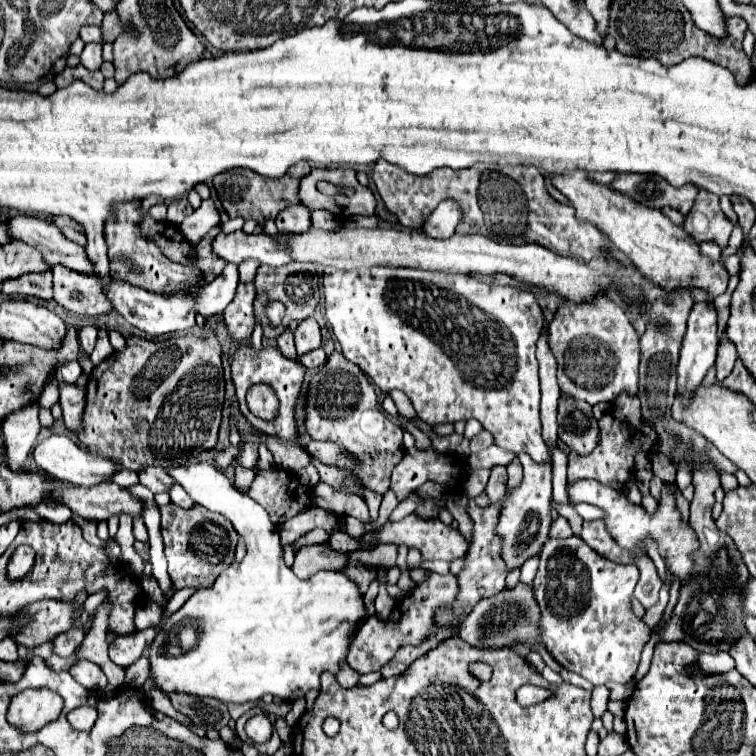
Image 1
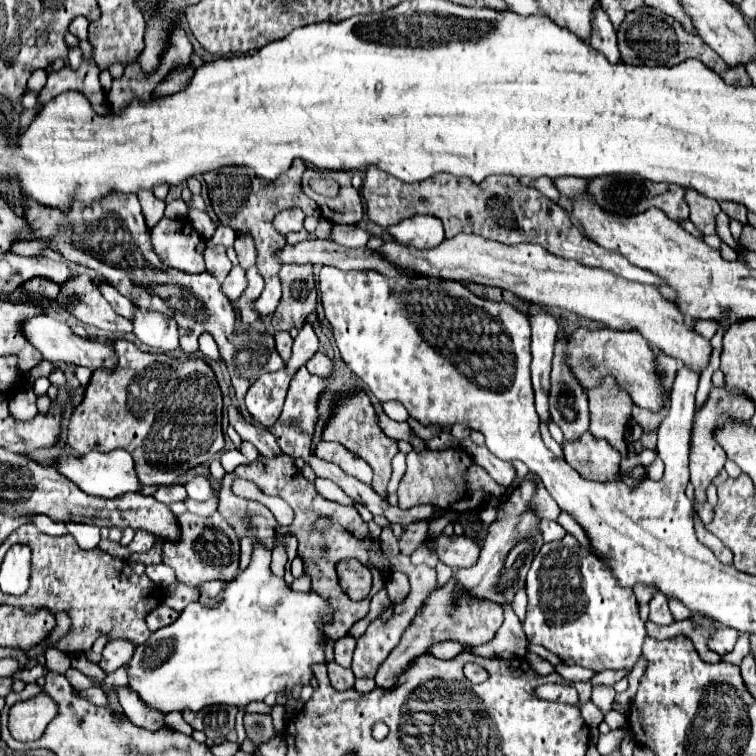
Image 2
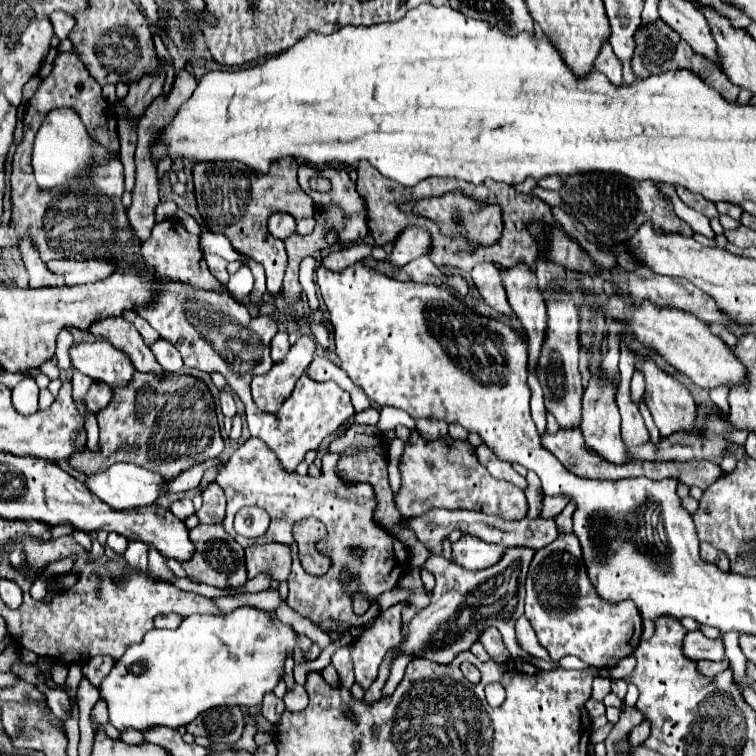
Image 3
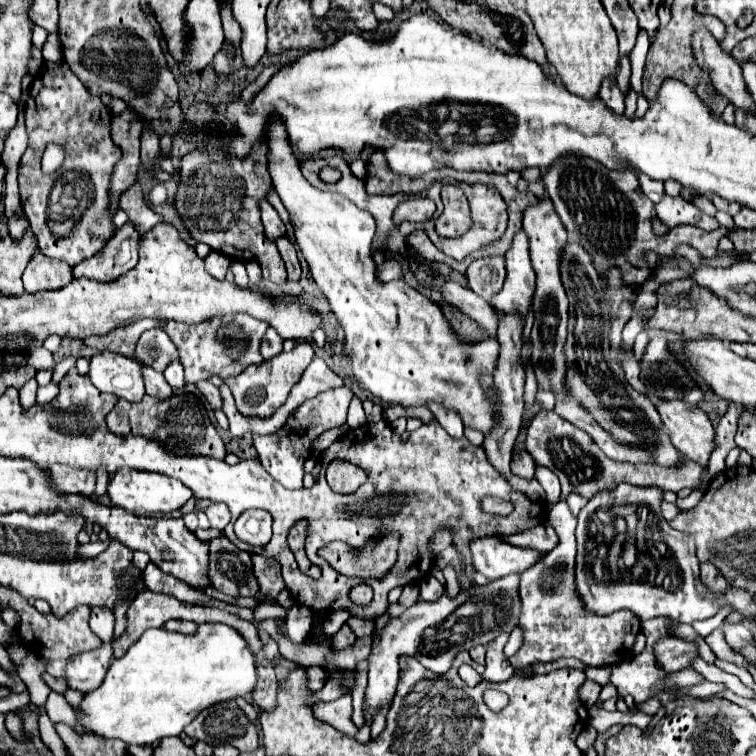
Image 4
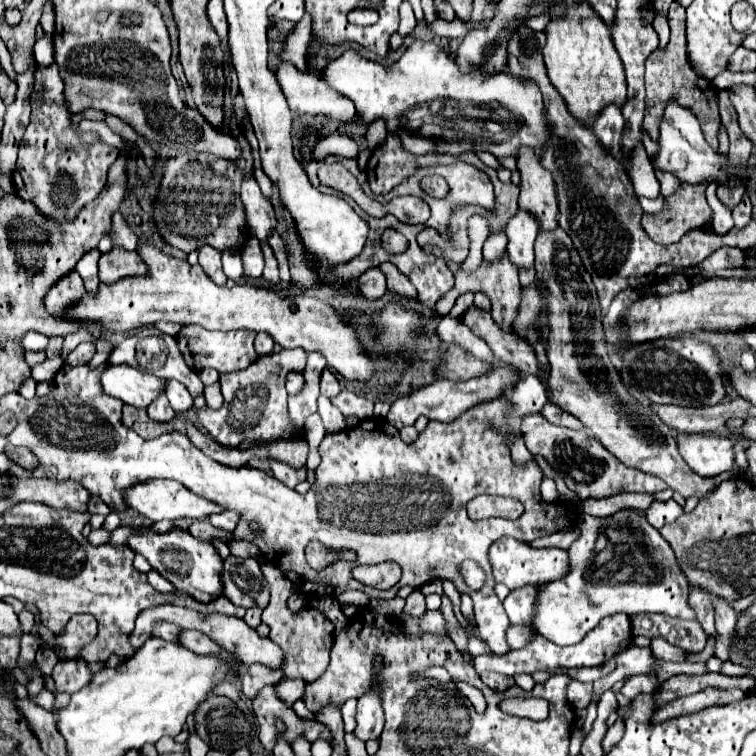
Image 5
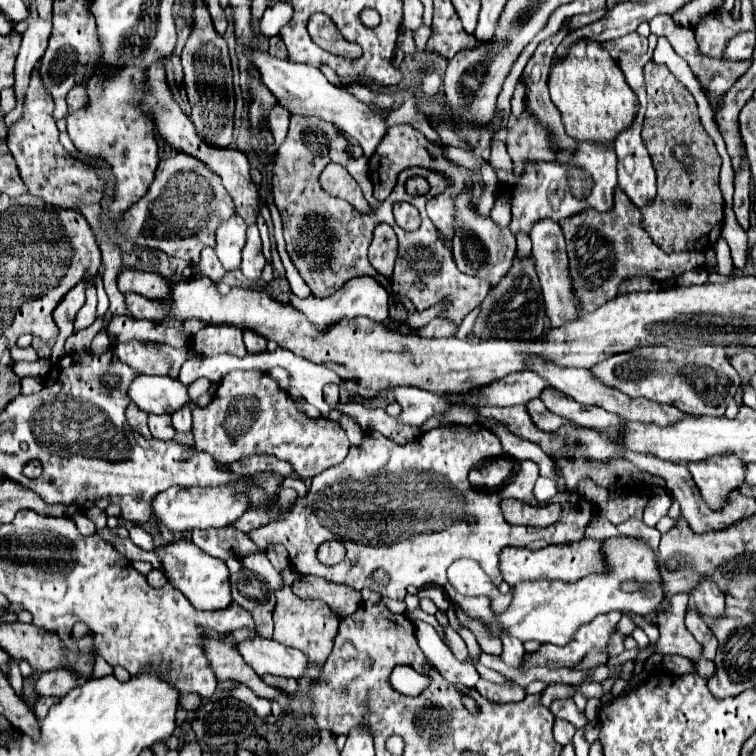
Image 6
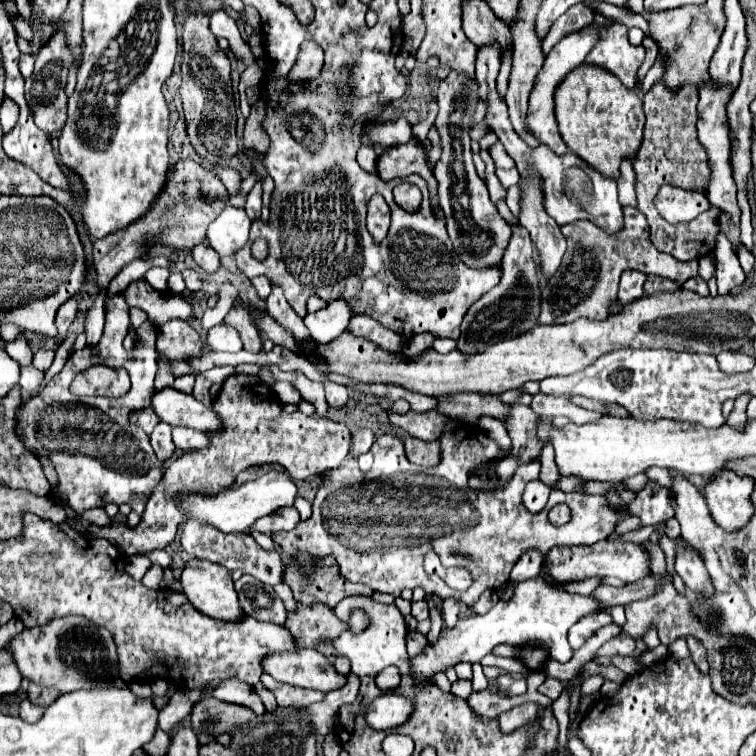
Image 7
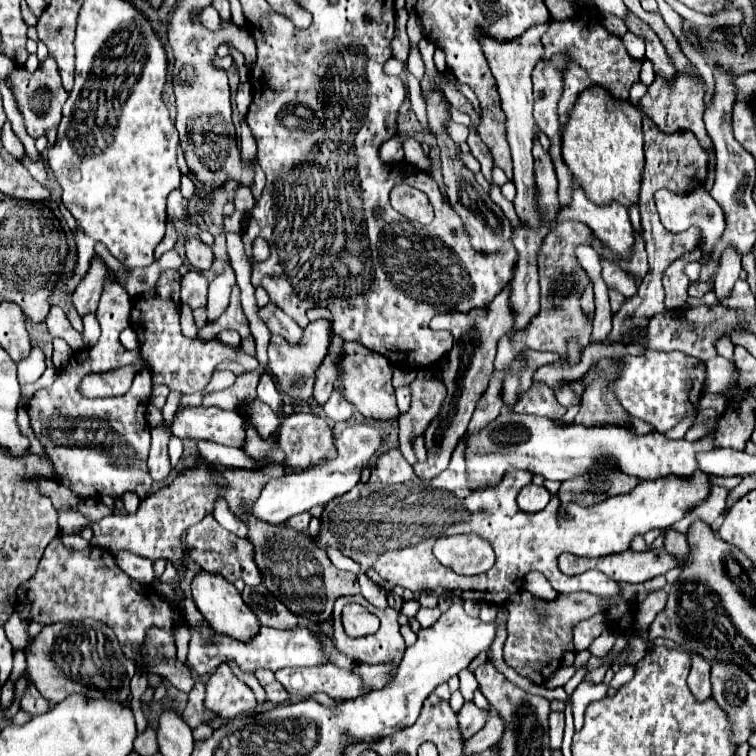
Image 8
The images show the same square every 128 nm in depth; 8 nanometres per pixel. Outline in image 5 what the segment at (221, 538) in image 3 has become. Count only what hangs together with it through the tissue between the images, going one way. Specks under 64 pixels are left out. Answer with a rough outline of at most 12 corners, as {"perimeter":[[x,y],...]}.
{"perimeter":[[228,556],[222,594],[264,608],[268,584],[256,558]]}

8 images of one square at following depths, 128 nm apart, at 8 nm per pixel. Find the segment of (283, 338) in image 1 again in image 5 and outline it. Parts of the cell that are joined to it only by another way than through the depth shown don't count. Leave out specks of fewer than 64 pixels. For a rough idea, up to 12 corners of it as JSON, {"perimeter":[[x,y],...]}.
{"perimeter":[[266,332],[256,336],[256,352],[260,356],[274,350],[274,340]]}

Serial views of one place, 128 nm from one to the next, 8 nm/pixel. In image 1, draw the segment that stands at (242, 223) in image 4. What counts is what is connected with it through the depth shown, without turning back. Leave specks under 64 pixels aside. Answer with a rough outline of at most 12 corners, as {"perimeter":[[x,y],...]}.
{"perimeter":[[306,160],[280,178],[230,170],[212,182],[224,210],[244,220],[274,218],[298,204]]}

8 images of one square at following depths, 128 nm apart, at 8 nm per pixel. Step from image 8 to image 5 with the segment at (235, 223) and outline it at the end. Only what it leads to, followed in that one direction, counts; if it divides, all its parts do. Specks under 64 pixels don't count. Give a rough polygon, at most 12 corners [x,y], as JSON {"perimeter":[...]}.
{"perimeter":[[222,252],[224,274],[238,282],[244,266],[238,254]]}

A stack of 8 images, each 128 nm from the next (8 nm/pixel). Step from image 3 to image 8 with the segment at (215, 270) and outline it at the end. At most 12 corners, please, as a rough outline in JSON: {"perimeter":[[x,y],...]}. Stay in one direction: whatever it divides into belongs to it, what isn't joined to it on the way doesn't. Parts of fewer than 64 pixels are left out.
{"perimeter":[[200,238],[186,242],[190,264],[206,272],[212,268],[214,254]]}

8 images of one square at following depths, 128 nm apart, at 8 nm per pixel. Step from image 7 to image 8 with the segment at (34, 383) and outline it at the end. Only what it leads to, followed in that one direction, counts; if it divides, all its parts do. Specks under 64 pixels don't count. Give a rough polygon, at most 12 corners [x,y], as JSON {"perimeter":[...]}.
{"perimeter":[[32,346],[30,356],[18,364],[20,386],[44,374],[42,350]]}

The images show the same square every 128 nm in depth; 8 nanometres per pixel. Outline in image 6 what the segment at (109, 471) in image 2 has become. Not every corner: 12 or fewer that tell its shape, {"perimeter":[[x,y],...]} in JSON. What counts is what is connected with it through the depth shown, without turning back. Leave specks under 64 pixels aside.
{"perimeter":[[172,486],[152,500],[168,530],[222,528],[250,510],[244,486]]}

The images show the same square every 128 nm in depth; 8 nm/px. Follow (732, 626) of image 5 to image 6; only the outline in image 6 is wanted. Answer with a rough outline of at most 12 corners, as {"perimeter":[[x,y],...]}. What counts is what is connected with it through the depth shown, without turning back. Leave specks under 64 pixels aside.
{"perimeter":[[712,580],[694,592],[698,610],[708,620],[724,616],[726,598]]}

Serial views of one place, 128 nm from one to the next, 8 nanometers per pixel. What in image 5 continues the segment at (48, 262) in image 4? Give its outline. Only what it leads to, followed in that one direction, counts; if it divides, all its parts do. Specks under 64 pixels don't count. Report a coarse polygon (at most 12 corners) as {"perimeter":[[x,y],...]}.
{"perimeter":[[76,270],[56,280],[44,296],[44,308],[58,314],[84,294]]}

